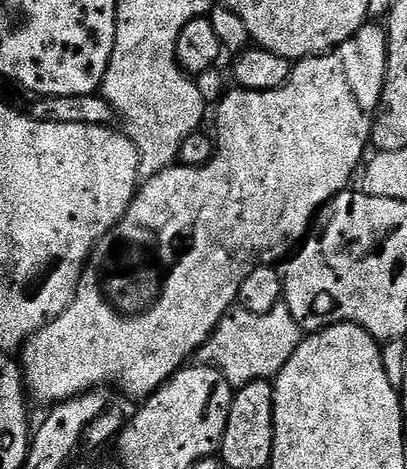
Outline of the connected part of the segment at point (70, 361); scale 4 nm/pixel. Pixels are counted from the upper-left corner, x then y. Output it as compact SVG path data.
M368 22L364 24L361 30L357 30L357 34L353 34L353 38L349 38L341 46L332 48L330 52L324 52L322 56L309 56L305 60L300 60L291 69L291 77L287 79L287 83L274 88L268 92L254 92L248 88L240 88L238 86L232 87L232 92L224 98L219 104L219 109L215 112L215 132L213 131L213 139L215 142L215 153L211 155L211 160L205 166L200 168L185 168L182 166L172 166L161 170L161 174L157 174L153 178L142 181L140 183L133 202L129 206L129 210L124 214L123 220L117 222L117 226L113 226L110 232L99 239L98 244L91 250L91 257L87 260L87 265L83 267L83 277L77 286L77 294L73 298L73 302L59 315L56 320L49 322L41 330L37 330L37 334L33 334L27 339L26 344L21 349L21 367L23 370L23 378L27 385L27 391L32 397L35 396L41 403L47 404L46 406L54 406L60 400L72 400L75 396L82 396L84 392L94 392L96 390L106 389L106 384L119 384L119 388L127 396L139 396L138 398L146 398L152 396L154 392L159 389L164 382L171 379L180 368L188 363L187 356L194 357L198 353L199 348L206 342L210 336L217 330L217 326L223 321L224 316L236 307L239 299L239 291L241 290L241 282L245 282L245 278L249 278L249 274L253 274L255 268L260 267L264 263L263 260L270 254L273 259L282 261L284 258L292 255L293 249L302 244L307 233L311 231L316 216L319 215L325 205L339 192L348 191L351 179L356 179L357 173L360 171L361 165L364 163L365 157L368 155L367 148L371 144L371 124L375 121L375 111L379 105L379 99L383 93L383 83L385 82L385 70L387 69L387 30L382 23L374 24Z

